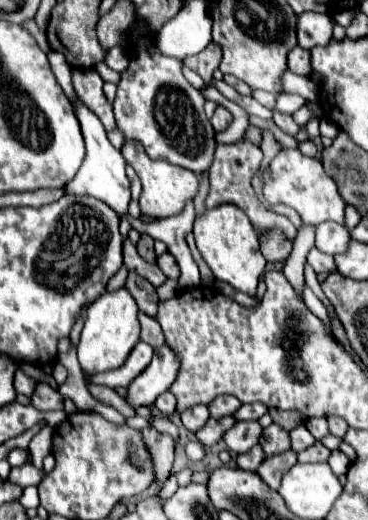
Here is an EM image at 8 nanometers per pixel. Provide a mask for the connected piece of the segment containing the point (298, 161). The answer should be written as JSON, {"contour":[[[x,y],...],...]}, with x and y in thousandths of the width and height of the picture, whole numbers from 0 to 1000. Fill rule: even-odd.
{"contour":[[[764,287],[731,321],[715,329],[715,379],[731,394],[785,394],[796,398],[829,429],[867,433],[878,425],[916,425],[932,429],[932,406],[938,406],[938,387],[916,371],[910,348],[889,340],[878,329],[878,317],[856,302],[834,302],[807,287]]]}

